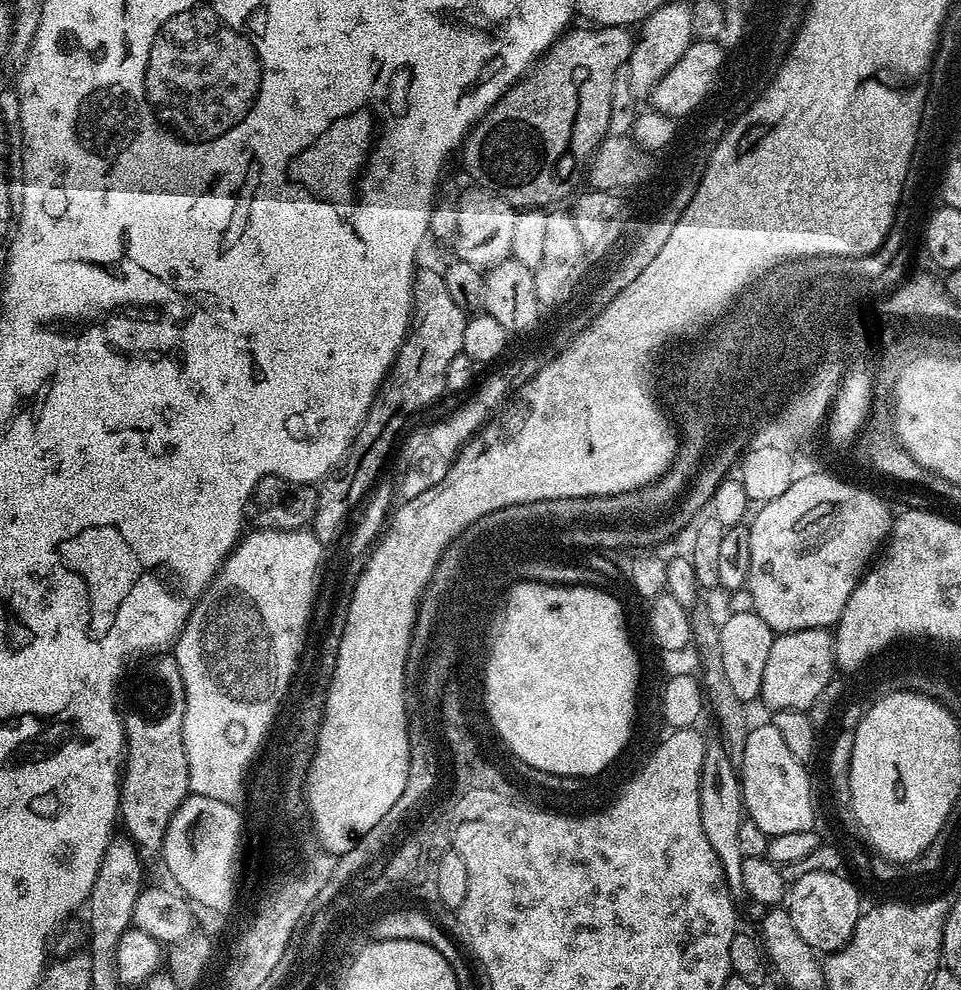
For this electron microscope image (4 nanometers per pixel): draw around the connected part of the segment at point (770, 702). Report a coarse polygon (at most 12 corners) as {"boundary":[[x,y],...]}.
{"boundary":[[827,628],[773,639],[759,699],[807,710],[836,667]]}

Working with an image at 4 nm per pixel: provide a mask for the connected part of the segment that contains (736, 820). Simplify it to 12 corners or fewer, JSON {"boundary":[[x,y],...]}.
{"boundary":[[723,743],[702,758],[702,830],[745,899],[738,830],[746,818],[738,768]]}

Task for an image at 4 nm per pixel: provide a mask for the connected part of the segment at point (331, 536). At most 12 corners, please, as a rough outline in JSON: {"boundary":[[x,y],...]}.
{"boundary":[[416,274],[400,355],[310,528],[345,535],[408,416],[445,395],[468,319],[443,275]]}

